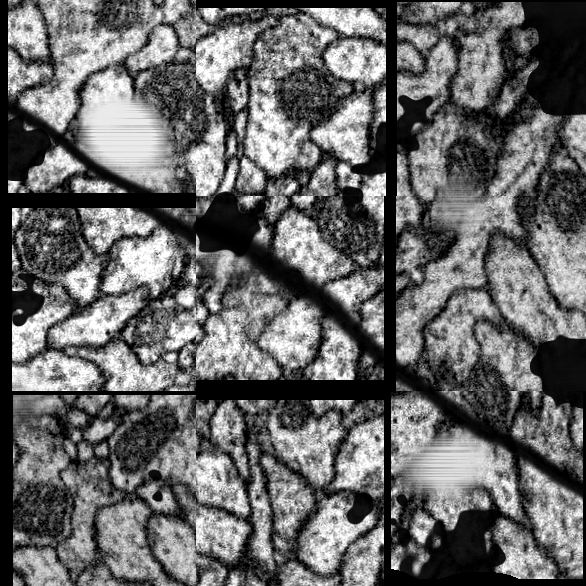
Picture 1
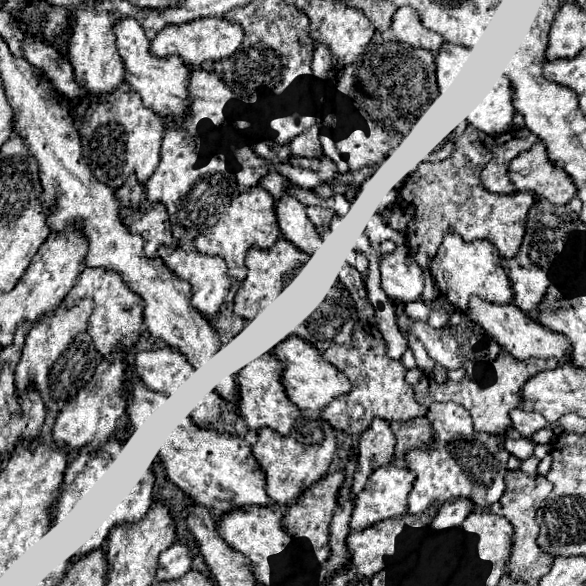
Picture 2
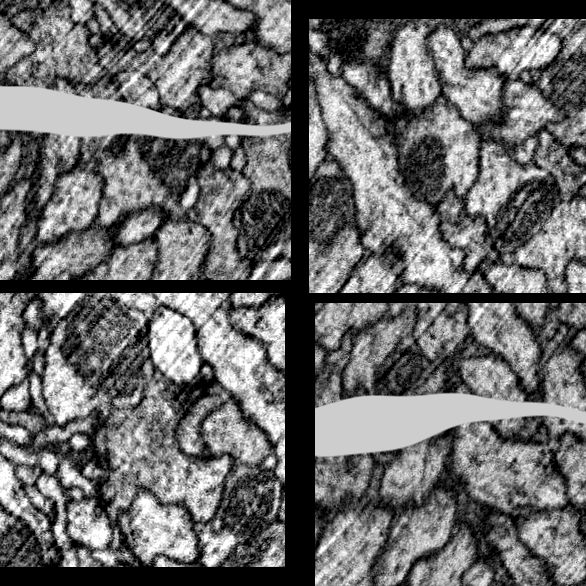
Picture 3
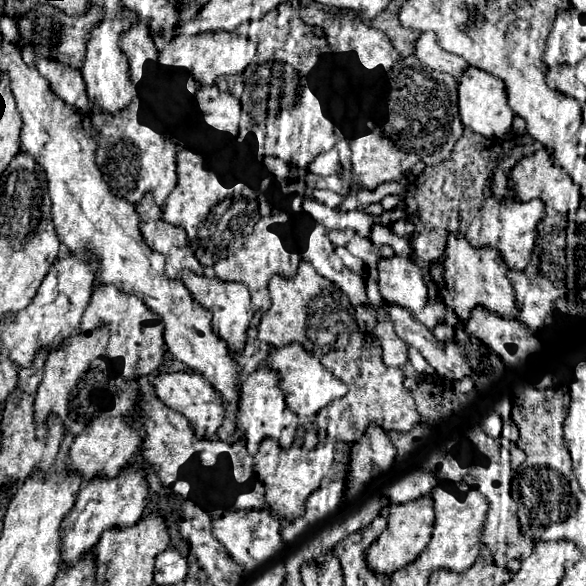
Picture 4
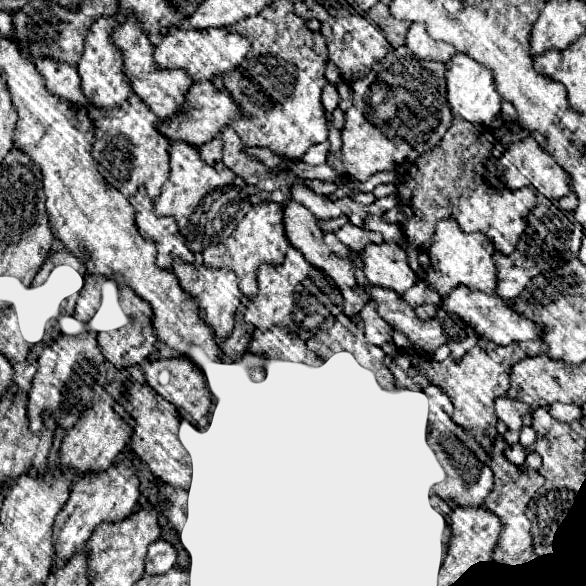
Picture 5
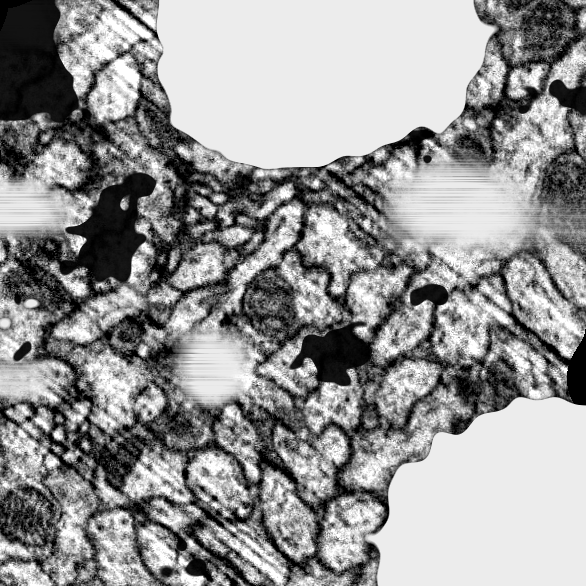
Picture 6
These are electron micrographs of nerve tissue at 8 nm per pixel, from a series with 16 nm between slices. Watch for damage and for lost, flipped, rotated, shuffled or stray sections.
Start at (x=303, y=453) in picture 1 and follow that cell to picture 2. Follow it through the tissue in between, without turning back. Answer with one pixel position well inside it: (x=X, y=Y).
(x=292, y=462)

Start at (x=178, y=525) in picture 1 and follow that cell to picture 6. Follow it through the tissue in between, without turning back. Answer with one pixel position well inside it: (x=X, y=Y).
(x=160, y=551)

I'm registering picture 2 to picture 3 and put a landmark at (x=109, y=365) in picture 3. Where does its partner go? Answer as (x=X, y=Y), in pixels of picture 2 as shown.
(x=397, y=106)

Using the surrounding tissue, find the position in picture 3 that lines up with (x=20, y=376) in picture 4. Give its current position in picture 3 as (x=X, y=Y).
(x=328, y=360)

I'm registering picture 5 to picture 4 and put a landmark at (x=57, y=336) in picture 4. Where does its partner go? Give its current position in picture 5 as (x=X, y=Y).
(x=50, y=328)

